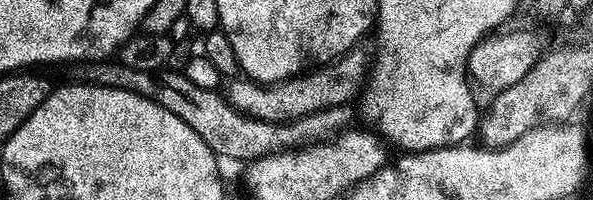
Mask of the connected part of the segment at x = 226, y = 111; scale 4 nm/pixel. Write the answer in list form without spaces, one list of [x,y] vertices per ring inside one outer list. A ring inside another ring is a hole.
[[[92,62],[87,68],[87,79],[91,83],[130,90],[158,102],[158,106],[170,110],[170,114],[178,114],[178,118],[182,118],[182,122],[186,122],[186,126],[190,126],[190,130],[194,130],[194,134],[198,134],[198,138],[202,138],[202,142],[206,142],[206,146],[210,146],[210,150],[223,159],[225,156],[228,160],[255,162],[264,156],[274,156],[285,150],[309,148],[339,136],[351,125],[348,123],[352,120],[352,112],[348,106],[327,108],[290,120],[287,124],[275,124],[240,112],[228,101],[227,95],[221,94],[217,89],[194,86],[194,82],[190,82],[190,78],[186,78],[180,70],[164,70],[155,76],[151,72],[134,70],[119,62]]]

